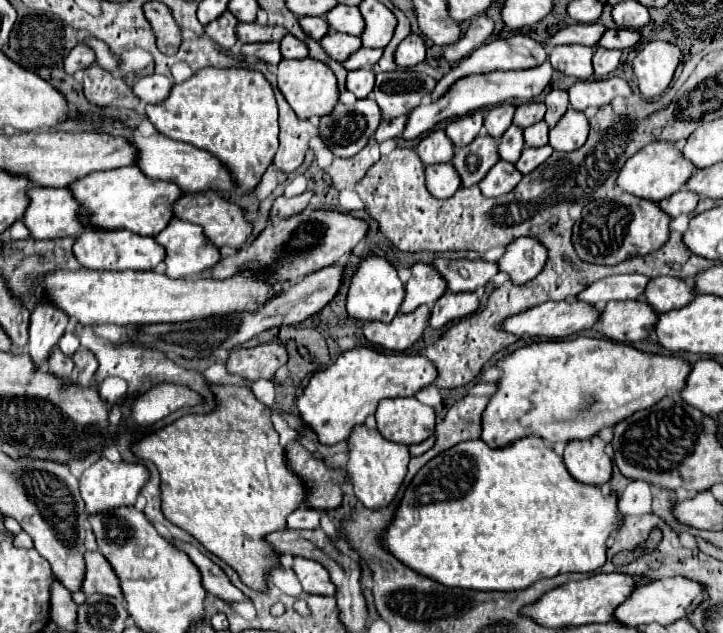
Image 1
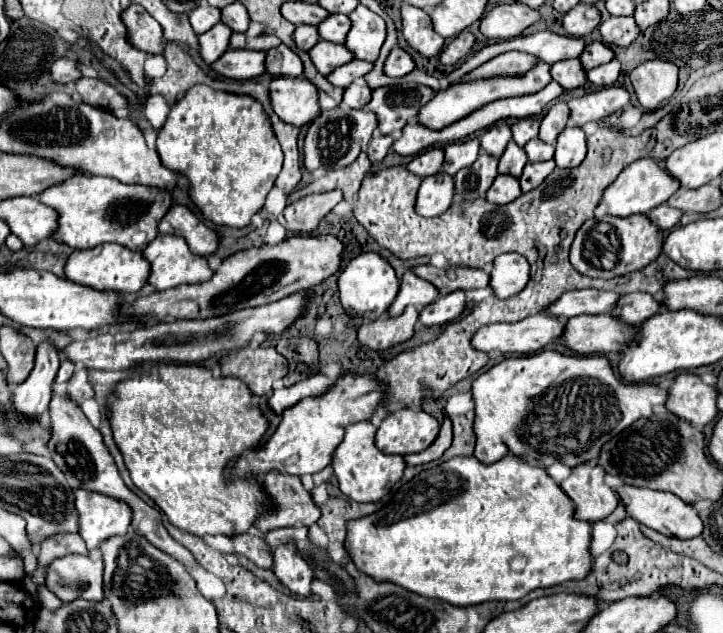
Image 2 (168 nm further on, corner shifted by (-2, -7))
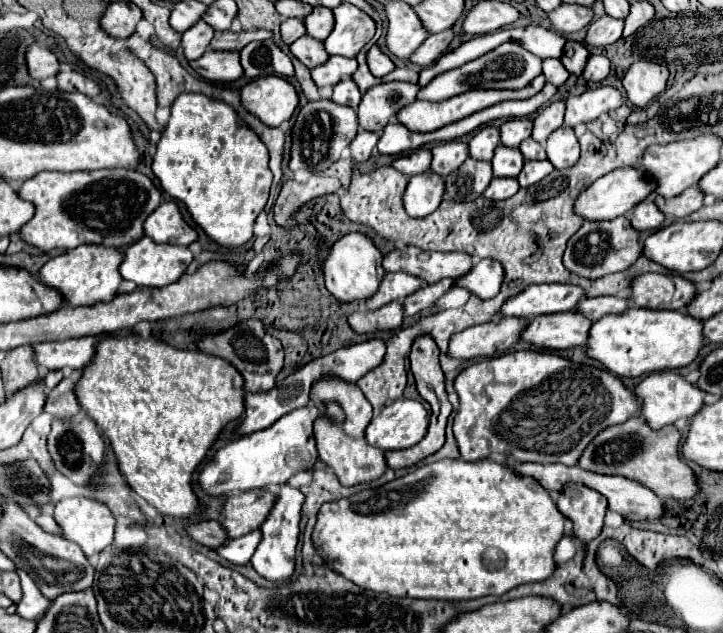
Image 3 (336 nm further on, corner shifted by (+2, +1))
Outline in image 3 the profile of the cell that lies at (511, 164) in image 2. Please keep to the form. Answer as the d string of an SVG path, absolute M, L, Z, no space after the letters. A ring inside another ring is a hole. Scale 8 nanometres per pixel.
M500 144L494 150L492 158L494 178L516 178L522 166L524 166L524 156L518 152L518 148L506 148Z

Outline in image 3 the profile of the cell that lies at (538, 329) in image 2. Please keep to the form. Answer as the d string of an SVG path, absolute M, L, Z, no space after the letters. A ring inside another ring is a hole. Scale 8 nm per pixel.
M500 318L480 326L472 326L450 338L448 356L456 360L498 356L520 340L522 328L526 328L526 320L518 318Z

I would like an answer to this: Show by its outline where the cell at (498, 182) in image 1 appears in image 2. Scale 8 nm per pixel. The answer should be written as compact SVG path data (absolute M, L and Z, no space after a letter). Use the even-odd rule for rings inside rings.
M498 174L486 192L486 200L492 204L506 204L506 202L516 200L520 194L522 194L522 190L520 190L518 178Z

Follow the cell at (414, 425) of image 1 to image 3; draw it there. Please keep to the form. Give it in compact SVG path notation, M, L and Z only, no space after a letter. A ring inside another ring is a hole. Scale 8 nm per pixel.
M400 398L382 408L380 416L372 418L366 428L370 446L380 444L380 450L404 450L418 444L428 428L428 412L418 400Z

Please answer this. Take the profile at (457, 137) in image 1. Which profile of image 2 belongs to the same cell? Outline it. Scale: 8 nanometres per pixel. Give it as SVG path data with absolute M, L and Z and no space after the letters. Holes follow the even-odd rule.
M470 138L466 142L452 142L444 148L444 166L442 170L448 174L456 174L460 168L466 168L470 164L474 164L474 160L478 158L478 150L480 150L480 142L478 138Z

